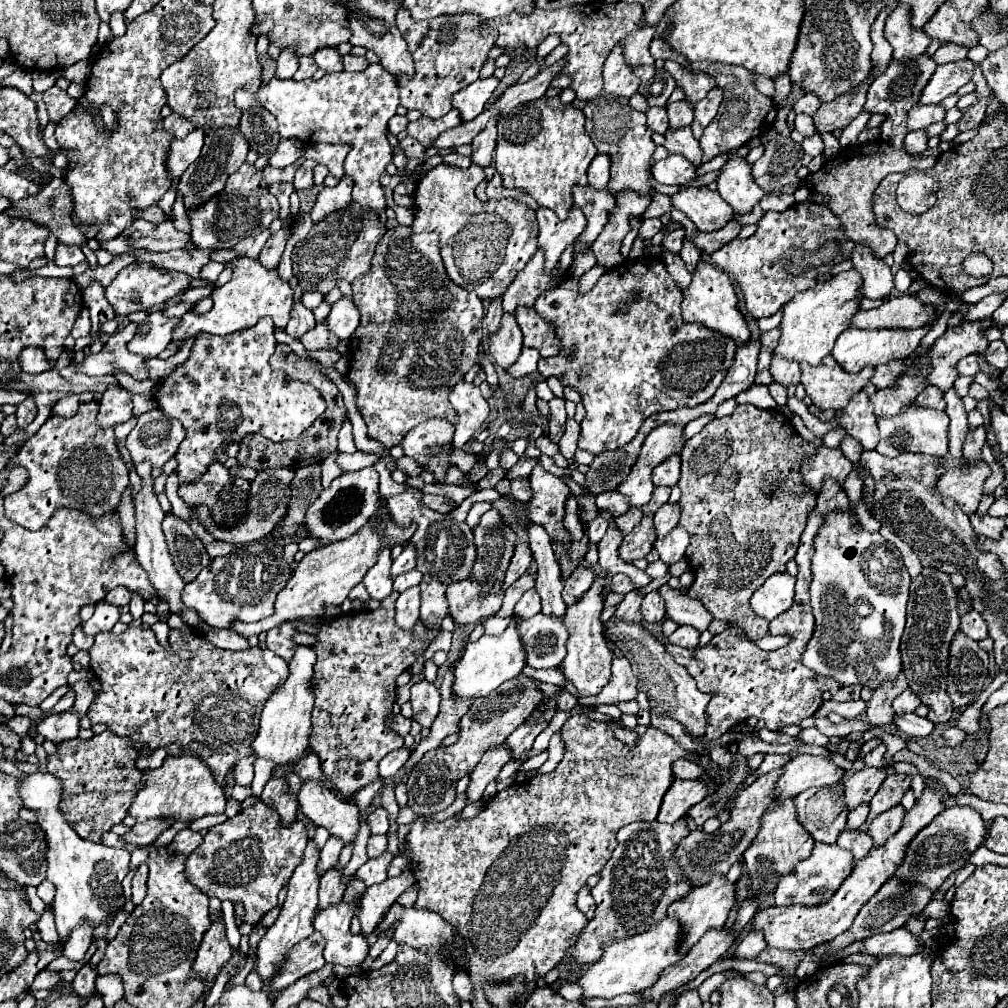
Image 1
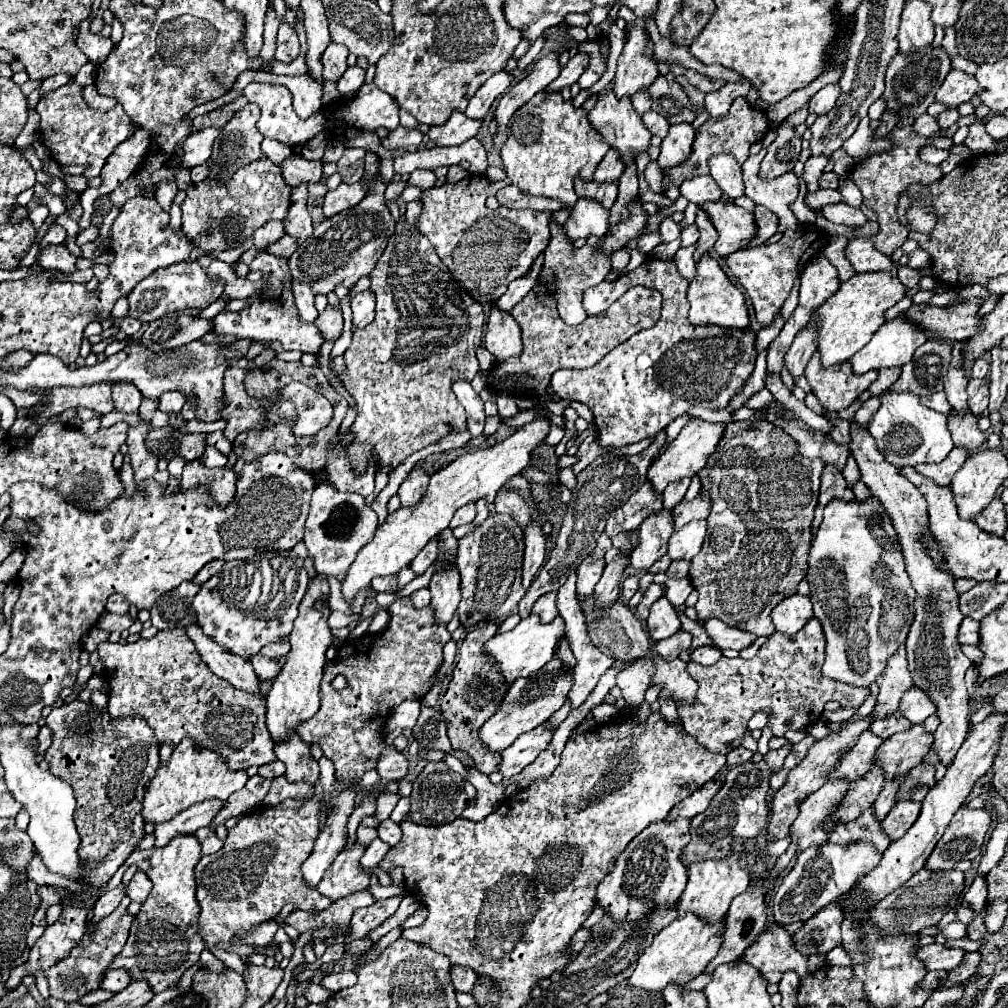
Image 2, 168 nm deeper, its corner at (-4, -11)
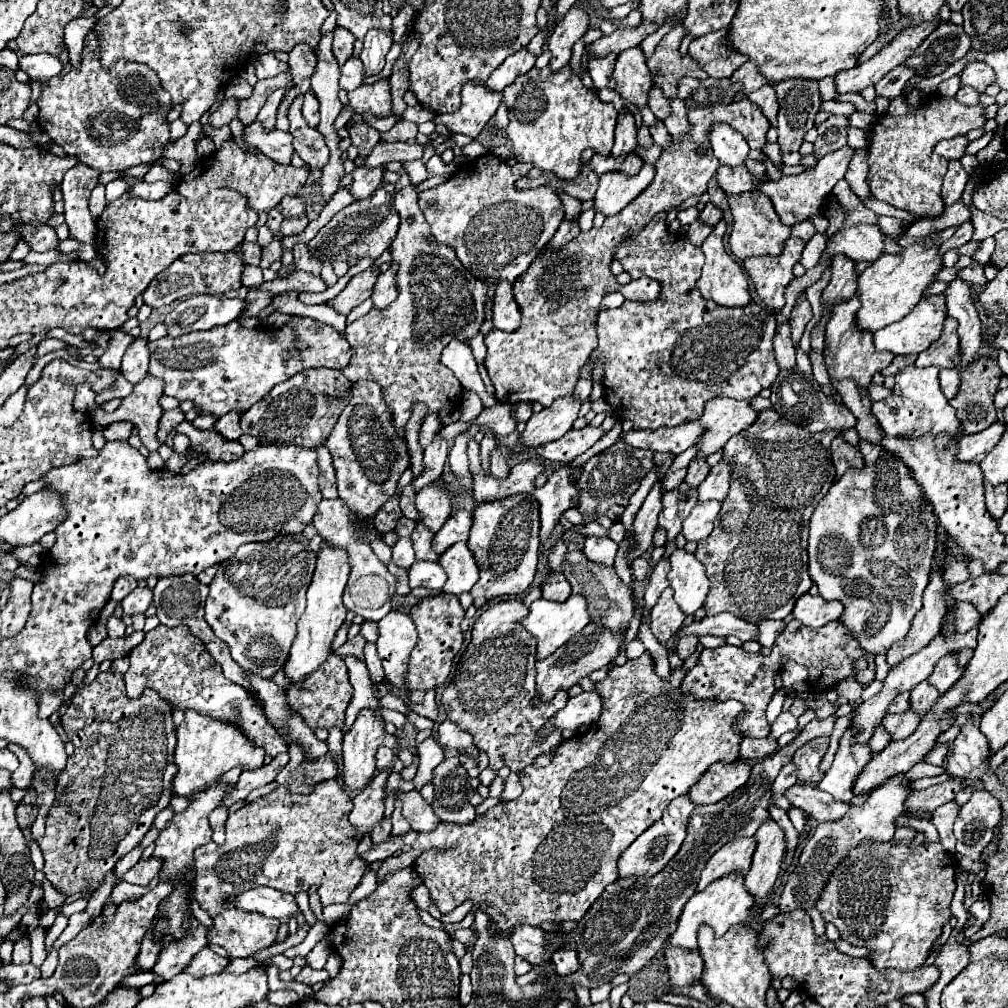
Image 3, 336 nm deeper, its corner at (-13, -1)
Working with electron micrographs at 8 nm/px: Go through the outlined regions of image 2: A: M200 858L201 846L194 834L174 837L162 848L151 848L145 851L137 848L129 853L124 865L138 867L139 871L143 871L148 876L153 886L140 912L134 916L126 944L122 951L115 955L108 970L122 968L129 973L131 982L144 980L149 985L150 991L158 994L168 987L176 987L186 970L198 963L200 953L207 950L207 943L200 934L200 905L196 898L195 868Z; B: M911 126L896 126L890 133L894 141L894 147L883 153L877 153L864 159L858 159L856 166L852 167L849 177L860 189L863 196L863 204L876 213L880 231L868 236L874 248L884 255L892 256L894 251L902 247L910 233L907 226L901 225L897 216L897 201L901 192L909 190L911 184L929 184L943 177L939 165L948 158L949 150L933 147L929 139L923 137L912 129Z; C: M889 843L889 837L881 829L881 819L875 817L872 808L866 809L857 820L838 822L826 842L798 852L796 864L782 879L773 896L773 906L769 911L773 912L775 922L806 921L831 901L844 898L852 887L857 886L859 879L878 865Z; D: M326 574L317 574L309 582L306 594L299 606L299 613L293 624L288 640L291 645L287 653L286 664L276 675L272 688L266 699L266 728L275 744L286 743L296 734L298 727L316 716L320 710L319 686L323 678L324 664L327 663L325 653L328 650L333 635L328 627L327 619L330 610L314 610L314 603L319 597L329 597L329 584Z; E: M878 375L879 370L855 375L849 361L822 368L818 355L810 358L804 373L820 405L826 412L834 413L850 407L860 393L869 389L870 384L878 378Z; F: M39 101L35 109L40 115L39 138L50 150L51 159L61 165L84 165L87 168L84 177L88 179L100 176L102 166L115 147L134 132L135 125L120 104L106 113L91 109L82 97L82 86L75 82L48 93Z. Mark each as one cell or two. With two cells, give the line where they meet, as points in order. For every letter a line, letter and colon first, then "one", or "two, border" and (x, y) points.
A: one
B: two, border (928, 144), (923, 146), (917, 154), (924, 162), (938, 166)
C: two, border (828, 841), (841, 845), (868, 841), (881, 854)
D: one
E: one
F: one

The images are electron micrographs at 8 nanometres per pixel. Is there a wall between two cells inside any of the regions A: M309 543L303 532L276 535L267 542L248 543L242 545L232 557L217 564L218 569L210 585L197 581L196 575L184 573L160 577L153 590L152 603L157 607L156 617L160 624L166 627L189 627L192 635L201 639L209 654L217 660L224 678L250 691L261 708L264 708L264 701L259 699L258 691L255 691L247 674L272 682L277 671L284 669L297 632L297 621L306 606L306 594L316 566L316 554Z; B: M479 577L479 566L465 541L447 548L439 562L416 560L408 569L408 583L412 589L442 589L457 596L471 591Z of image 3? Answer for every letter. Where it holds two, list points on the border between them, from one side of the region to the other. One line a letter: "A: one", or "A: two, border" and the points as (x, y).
A: two, border (208, 585), (202, 616), (210, 626), (210, 629), (227, 645), (230, 657), (246, 674)
B: two, border (437, 562), (445, 574), (445, 582), (442, 588)

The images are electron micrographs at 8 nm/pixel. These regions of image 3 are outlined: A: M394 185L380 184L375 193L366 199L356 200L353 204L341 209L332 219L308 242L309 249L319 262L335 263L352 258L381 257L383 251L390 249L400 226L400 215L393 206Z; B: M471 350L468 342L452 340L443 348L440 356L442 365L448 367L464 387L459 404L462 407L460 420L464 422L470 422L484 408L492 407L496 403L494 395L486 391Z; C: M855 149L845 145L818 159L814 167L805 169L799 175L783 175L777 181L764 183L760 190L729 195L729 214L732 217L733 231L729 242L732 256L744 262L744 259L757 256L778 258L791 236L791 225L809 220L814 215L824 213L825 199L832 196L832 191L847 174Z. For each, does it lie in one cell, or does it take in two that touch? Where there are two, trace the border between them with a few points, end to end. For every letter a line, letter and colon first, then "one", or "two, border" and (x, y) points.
A: one
B: two, border (465, 391), (472, 390), (479, 397), (484, 407)
C: two, border (760, 189), (770, 198), (778, 218), (789, 228)

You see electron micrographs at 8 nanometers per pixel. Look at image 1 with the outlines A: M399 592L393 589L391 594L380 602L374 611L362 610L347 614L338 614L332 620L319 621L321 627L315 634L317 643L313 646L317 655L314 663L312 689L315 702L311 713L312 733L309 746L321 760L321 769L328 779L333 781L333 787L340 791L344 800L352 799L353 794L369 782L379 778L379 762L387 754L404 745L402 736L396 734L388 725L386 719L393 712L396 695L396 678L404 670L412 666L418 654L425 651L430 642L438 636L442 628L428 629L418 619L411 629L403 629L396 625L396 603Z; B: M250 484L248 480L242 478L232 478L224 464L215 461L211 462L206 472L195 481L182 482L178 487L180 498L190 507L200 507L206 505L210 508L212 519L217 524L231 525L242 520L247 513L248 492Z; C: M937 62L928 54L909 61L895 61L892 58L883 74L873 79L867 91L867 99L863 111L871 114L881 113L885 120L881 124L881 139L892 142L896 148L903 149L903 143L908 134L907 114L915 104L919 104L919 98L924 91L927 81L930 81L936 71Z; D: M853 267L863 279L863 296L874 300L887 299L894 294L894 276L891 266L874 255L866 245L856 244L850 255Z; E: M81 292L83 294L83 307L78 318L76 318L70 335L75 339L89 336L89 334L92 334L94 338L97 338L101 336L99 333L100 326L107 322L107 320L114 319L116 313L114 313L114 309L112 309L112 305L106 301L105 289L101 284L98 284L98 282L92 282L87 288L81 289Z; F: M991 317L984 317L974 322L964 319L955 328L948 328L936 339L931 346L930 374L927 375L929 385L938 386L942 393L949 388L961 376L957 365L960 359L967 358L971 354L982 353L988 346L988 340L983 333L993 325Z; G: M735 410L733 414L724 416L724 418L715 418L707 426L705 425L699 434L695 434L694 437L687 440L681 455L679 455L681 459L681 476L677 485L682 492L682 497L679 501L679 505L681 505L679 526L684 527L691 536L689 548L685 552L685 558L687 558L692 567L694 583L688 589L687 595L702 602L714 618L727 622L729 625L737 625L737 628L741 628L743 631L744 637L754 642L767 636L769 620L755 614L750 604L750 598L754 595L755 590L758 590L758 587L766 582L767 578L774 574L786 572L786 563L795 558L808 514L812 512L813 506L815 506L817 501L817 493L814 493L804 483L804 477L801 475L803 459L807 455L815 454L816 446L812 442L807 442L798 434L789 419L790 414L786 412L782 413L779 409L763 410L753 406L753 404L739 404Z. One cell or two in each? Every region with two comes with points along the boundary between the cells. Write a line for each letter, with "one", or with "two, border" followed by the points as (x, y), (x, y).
A: one
B: one
C: one
D: one
E: two, border (83, 307), (88, 312), (91, 322), (91, 333)
F: one
G: one

